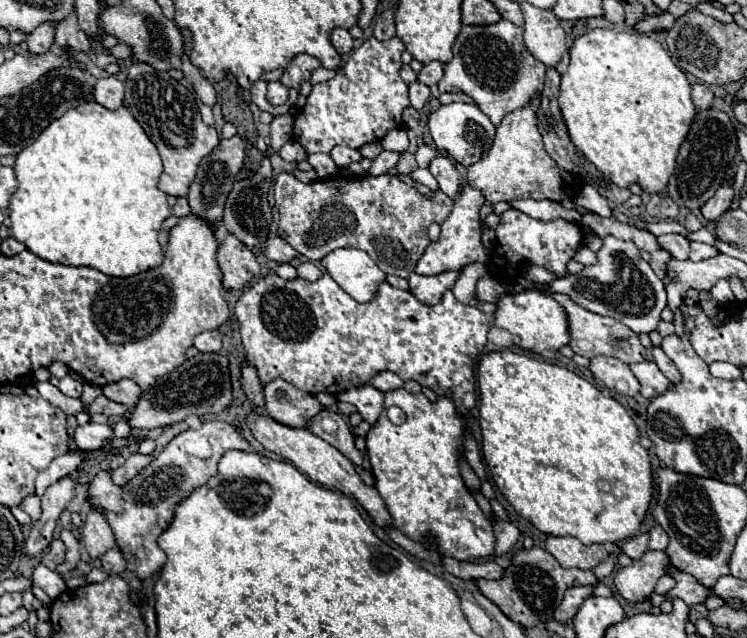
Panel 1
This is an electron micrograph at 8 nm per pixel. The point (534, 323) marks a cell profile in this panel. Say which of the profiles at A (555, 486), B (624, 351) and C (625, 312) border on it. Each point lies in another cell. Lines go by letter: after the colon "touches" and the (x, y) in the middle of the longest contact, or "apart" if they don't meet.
A: touches (528, 353)
B: touches (566, 315)
C: touches (544, 293)

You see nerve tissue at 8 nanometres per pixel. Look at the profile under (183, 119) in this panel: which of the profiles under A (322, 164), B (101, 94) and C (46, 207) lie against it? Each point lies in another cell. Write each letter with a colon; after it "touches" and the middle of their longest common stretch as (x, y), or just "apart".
A: apart
B: touches (123, 92)
C: touches (152, 143)

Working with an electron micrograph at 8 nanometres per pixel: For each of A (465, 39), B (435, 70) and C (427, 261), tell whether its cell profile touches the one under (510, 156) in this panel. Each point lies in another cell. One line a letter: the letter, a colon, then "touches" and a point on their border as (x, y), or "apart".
A: touches (517, 109)
B: apart
C: touches (480, 193)

